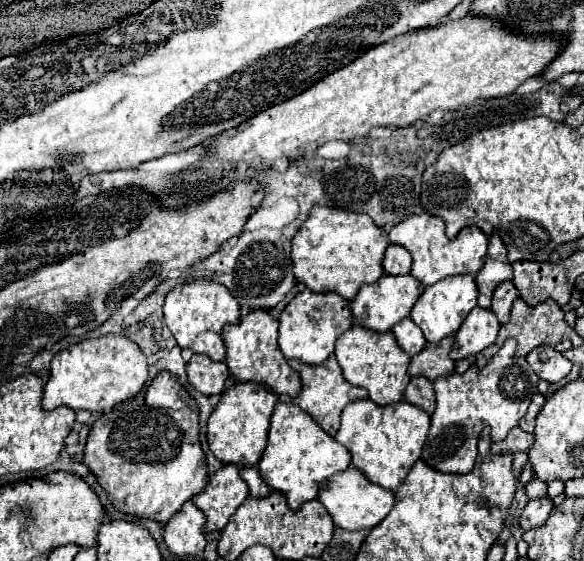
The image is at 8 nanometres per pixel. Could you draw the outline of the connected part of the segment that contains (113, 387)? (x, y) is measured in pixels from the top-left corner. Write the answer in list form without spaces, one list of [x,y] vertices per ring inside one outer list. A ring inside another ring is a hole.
[[[105,335],[99,339],[87,339],[77,345],[71,345],[63,351],[59,351],[51,361],[51,377],[43,389],[43,409],[53,411],[61,405],[67,405],[75,411],[97,411],[97,413],[109,413],[115,405],[133,399],[147,381],[147,357],[141,353],[141,349],[123,335]]]

